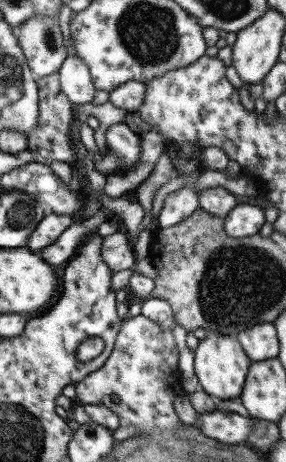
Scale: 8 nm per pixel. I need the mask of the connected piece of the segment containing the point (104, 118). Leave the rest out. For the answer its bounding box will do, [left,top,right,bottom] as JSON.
[75,101,127,157]

